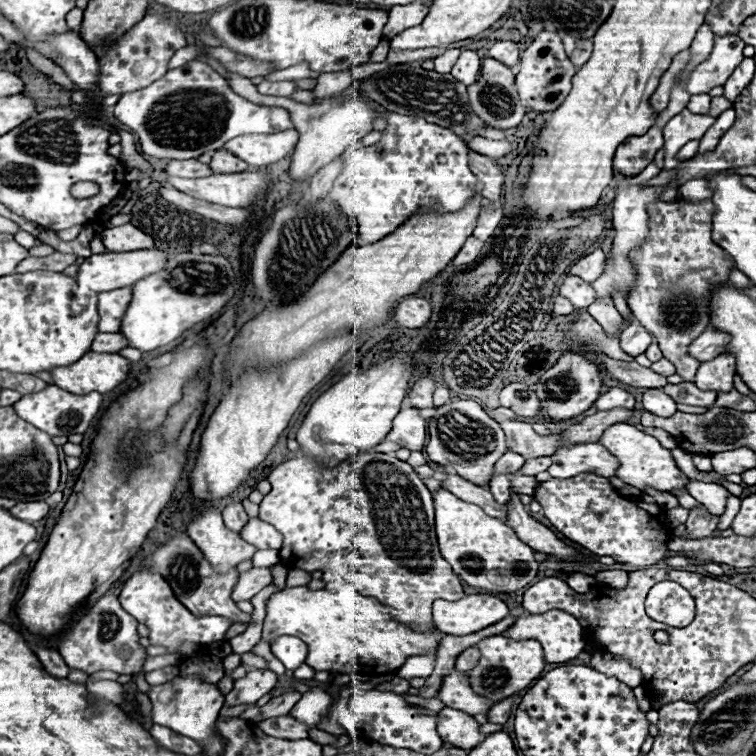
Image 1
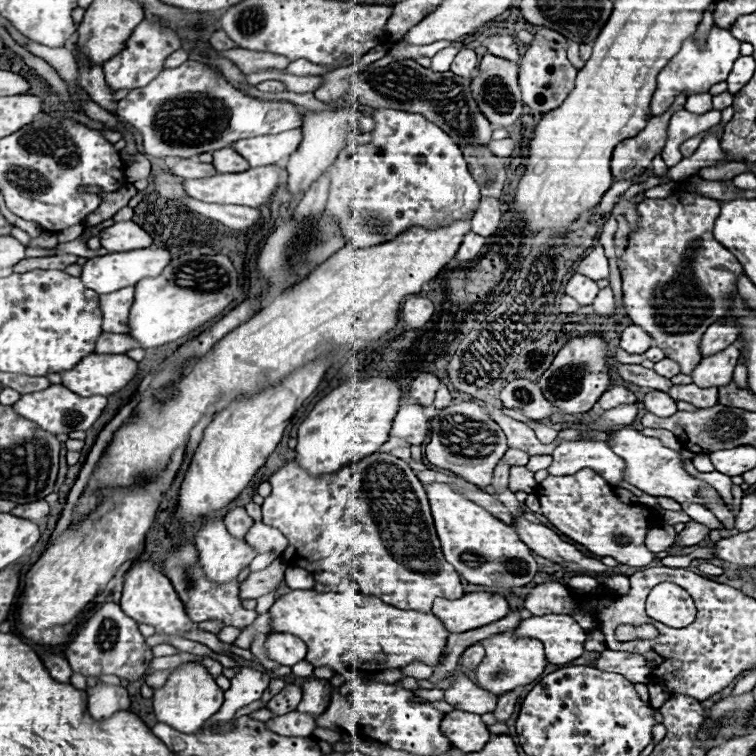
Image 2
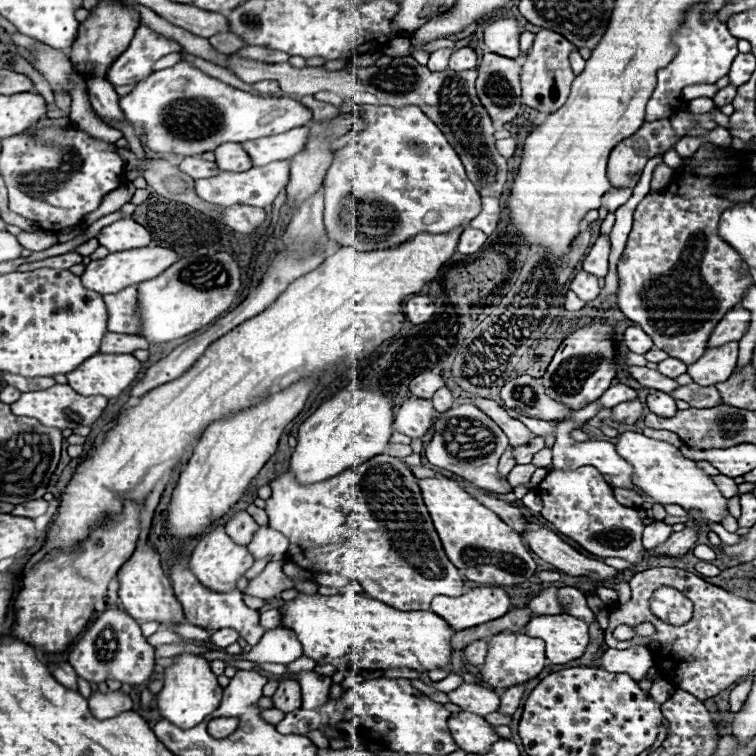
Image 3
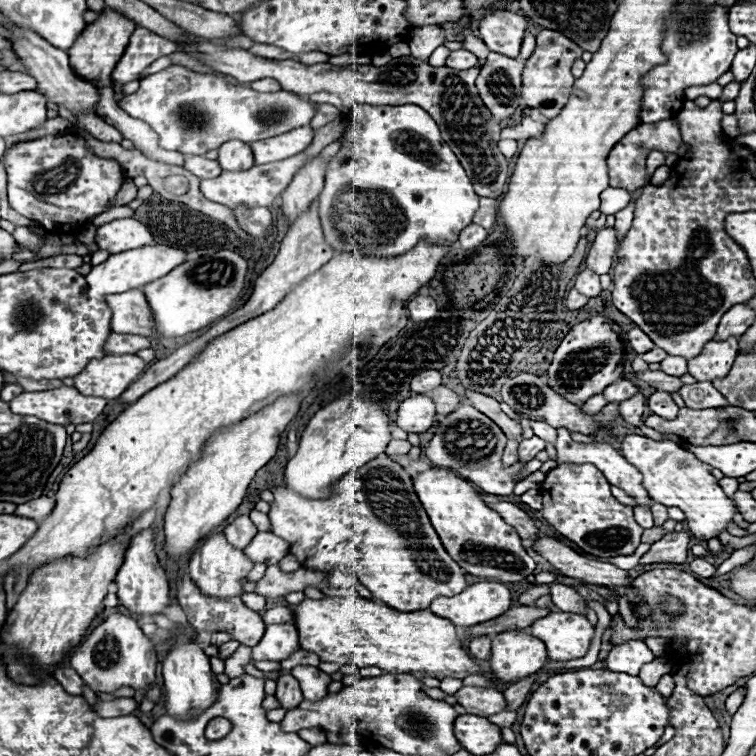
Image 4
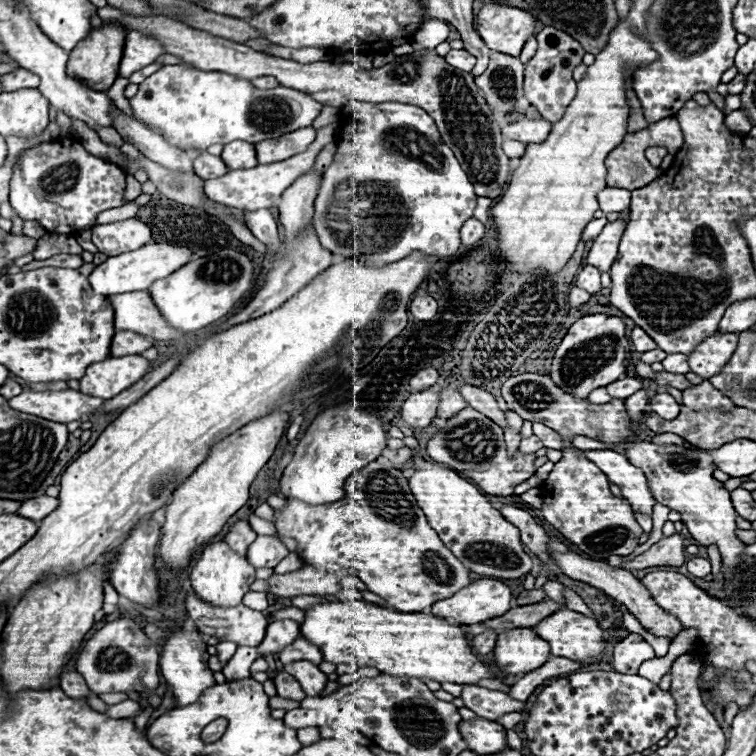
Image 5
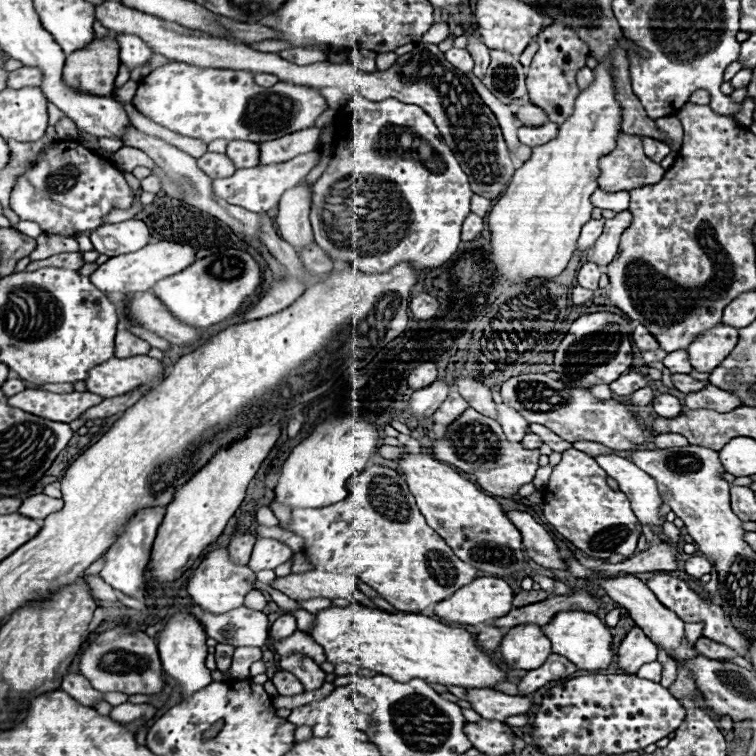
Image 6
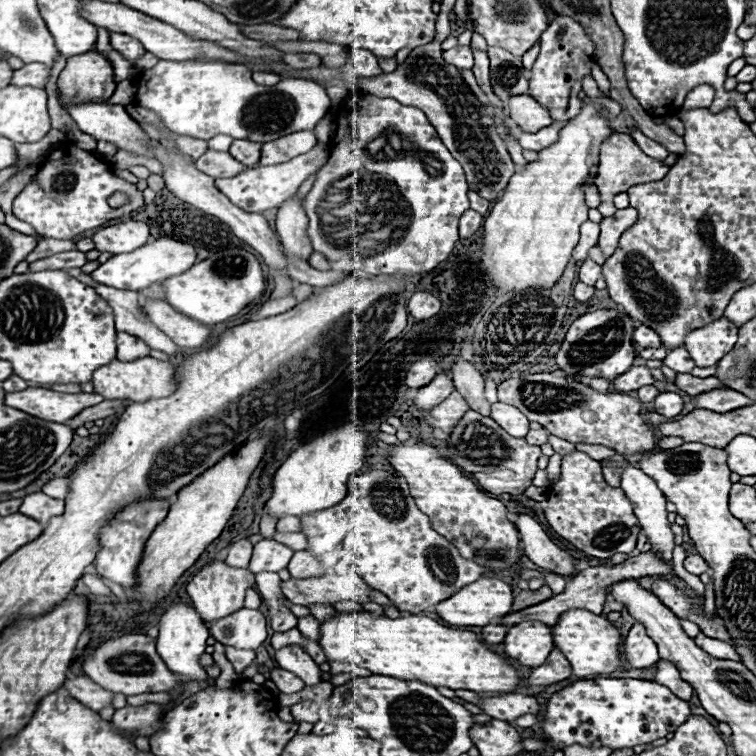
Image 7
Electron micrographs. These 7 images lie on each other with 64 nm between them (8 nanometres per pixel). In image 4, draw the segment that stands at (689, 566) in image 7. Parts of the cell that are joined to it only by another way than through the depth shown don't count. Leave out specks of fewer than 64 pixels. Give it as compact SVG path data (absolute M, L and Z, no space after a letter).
M696 558L694 562L690 562L690 568L692 568L694 574L704 576L704 578L710 578L710 576L716 574L716 566L712 566L712 564L710 564L708 560L704 560L704 558Z

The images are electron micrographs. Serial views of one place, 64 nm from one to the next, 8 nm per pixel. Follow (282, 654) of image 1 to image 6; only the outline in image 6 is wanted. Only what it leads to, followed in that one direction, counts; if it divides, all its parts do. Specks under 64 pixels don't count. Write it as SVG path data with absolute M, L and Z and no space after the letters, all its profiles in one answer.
M280 614L278 620L270 626L270 640L276 642L276 640L284 640L288 636L292 636L296 632L296 618L290 616L290 614Z

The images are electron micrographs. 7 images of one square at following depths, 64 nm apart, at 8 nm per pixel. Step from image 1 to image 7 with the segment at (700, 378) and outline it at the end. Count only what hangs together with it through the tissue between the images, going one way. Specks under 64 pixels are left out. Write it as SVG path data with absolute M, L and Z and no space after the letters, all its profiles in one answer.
M718 318L708 326L694 330L686 336L684 348L690 352L690 358L698 368L708 368L720 362L728 350L738 340L738 326L726 318Z

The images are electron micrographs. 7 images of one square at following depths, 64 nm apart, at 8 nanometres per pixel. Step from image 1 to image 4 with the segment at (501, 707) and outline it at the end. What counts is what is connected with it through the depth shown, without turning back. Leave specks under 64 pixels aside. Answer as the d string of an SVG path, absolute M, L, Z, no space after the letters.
M532 674L530 678L522 678L522 680L514 682L512 686L508 686L504 690L504 700L508 702L510 712L516 712L524 704L524 700L526 700L526 696L528 696L528 692L530 692L536 678L538 678L538 674Z

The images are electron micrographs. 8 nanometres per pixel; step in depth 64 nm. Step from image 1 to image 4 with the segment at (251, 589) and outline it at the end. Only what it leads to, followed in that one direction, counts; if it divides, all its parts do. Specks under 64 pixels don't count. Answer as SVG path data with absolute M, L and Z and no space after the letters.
M272 564L266 568L266 574L256 582L256 594L262 594L264 598L280 598L290 592L300 592L308 586L314 586L318 590L328 588L324 572L300 568L296 572L282 572L278 564Z

